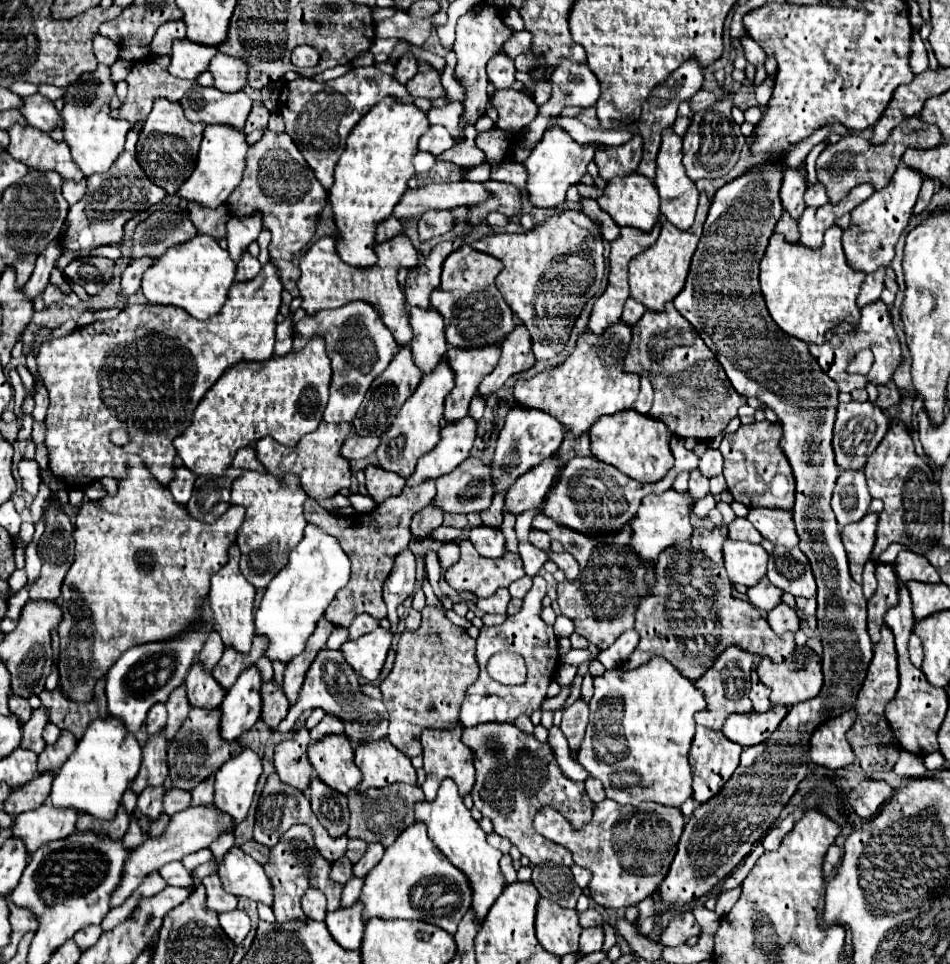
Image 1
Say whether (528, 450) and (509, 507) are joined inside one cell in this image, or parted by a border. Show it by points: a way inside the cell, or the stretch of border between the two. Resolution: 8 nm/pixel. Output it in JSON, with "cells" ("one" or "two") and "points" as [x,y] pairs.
{"cells":"two","points":[[505,492],[512,487],[512,484],[515,484],[519,477],[528,473],[545,459],[557,454]]}

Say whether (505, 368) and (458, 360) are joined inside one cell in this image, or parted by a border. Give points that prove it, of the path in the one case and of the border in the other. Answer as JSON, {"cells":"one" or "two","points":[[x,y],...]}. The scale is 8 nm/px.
{"cells":"two","points":[[478,394],[478,388],[479,385],[482,383],[482,380],[495,370],[496,364],[499,362],[501,354],[500,346]]}

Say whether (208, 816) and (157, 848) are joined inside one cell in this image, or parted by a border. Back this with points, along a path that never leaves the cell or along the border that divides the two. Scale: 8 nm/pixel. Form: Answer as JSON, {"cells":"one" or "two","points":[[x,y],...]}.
{"cells":"one","points":[[183,833]]}

